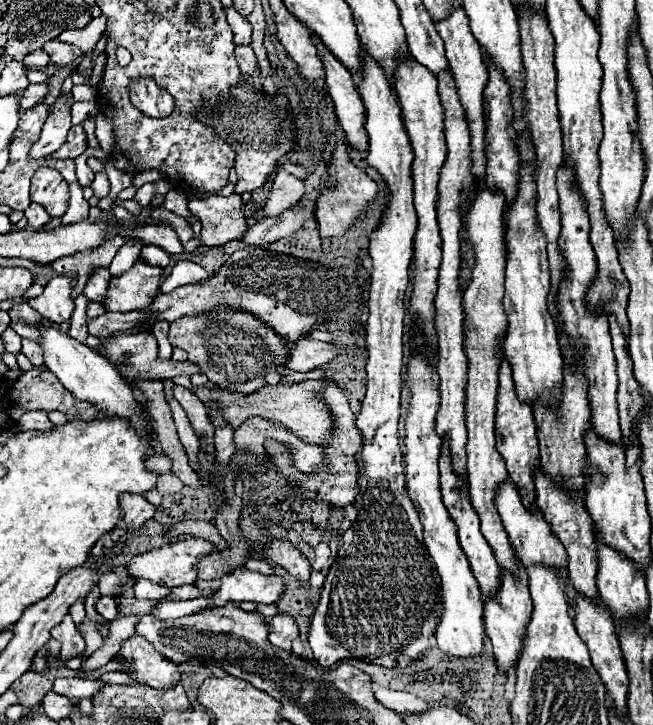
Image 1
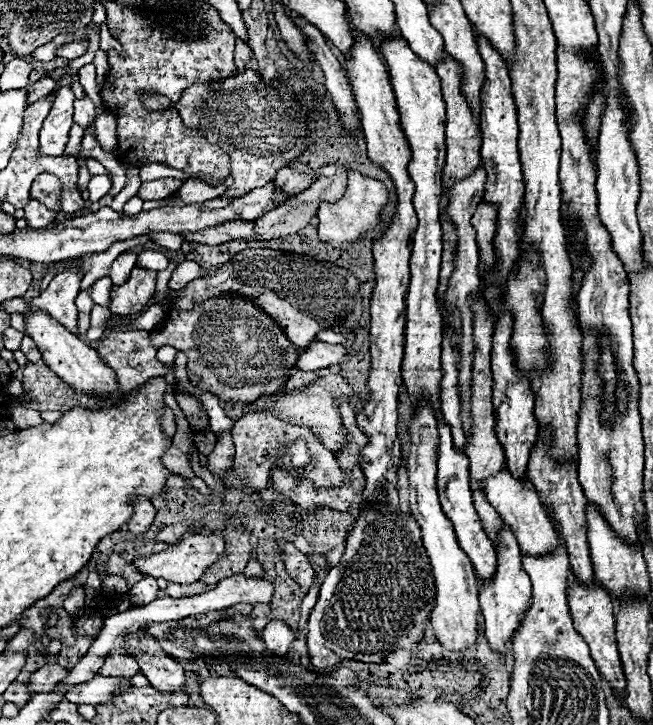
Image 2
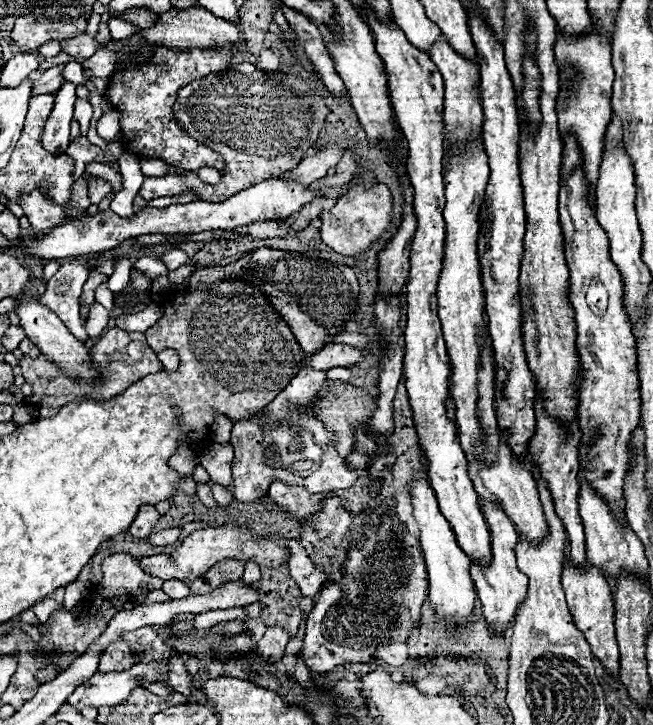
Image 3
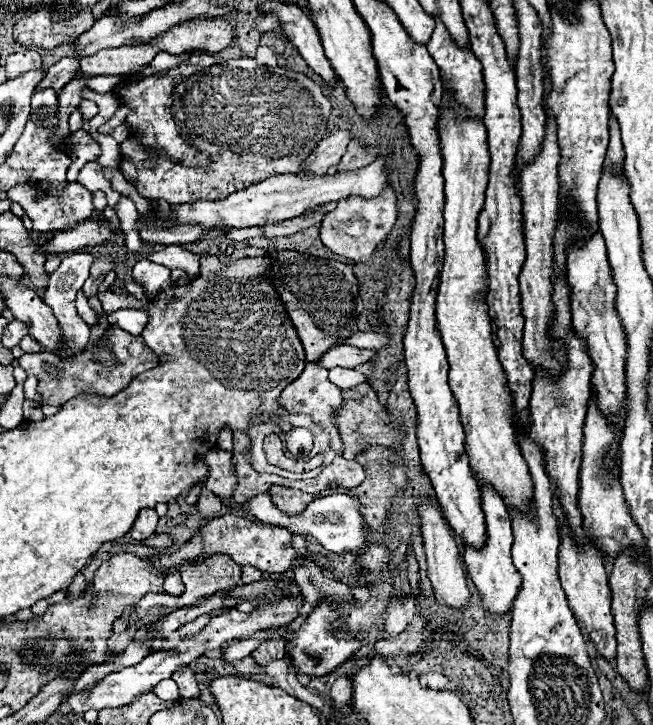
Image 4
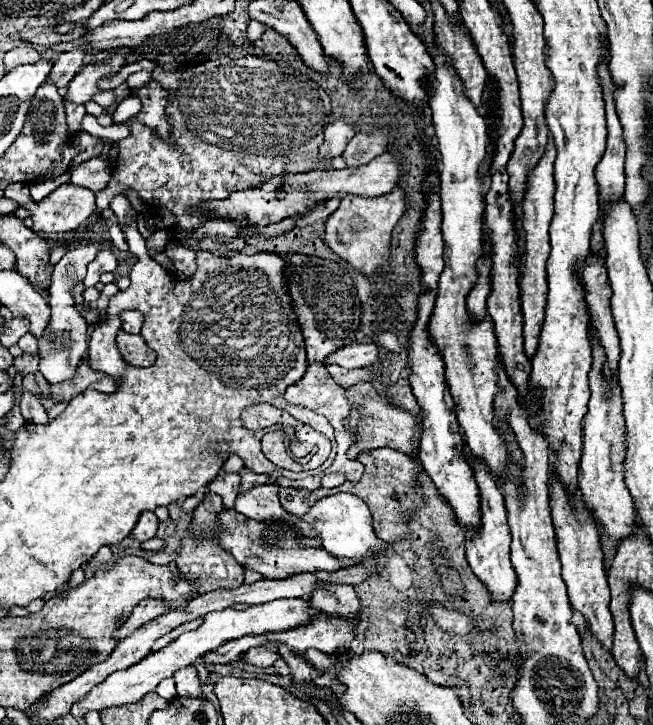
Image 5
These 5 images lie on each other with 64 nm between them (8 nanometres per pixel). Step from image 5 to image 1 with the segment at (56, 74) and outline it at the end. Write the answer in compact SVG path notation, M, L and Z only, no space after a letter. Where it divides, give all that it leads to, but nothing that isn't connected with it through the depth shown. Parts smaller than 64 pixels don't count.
M30 84L22 94L20 94L20 112L26 112L26 108L32 108L38 104L48 92L48 84Z

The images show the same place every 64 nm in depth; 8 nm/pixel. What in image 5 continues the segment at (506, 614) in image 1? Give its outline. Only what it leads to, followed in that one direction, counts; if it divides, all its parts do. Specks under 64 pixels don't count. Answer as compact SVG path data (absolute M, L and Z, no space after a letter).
M464 448L464 456L466 460L476 466L474 474L476 474L476 482L480 488L480 512L482 512L482 522L478 532L466 532L466 560L472 568L472 572L478 576L478 580L482 580L482 584L486 584L488 592L492 594L492 600L500 602L508 602L514 594L514 586L516 586L516 572L510 564L510 528L508 528L508 520L506 520L506 508L504 508L504 496L498 488L498 484L492 480L490 472L486 470L486 466L482 462L474 462L470 456L470 450Z

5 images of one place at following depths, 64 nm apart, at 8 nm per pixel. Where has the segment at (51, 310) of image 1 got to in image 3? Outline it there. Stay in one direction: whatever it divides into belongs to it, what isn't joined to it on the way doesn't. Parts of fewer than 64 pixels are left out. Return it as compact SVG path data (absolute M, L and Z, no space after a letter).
M72 258L60 266L60 270L52 276L46 286L46 292L38 298L40 304L46 304L62 322L64 326L82 342L88 340L84 324L80 320L80 292L88 278L88 266L80 258Z

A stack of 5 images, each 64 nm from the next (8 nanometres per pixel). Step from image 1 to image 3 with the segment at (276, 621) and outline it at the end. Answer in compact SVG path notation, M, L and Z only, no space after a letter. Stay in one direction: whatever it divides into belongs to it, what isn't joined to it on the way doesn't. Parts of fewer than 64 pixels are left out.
M268 626L264 636L258 640L258 656L268 662L280 662L290 640L290 632L280 626Z

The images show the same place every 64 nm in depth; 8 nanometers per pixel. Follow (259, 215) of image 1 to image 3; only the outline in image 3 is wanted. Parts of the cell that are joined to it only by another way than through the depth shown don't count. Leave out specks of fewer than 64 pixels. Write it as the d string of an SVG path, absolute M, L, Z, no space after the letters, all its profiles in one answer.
M330 146L322 152L318 152L316 156L302 158L302 162L294 170L284 172L284 176L280 176L280 180L296 180L300 184L312 184L318 178L326 176L326 170L330 166L336 166L340 158L342 158L342 150L338 146Z

